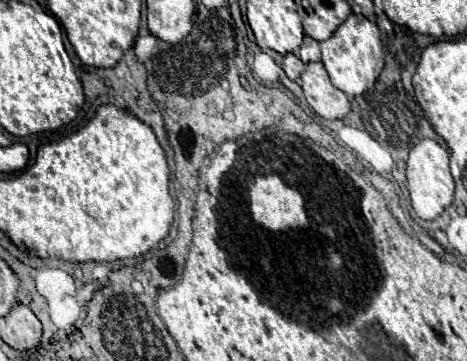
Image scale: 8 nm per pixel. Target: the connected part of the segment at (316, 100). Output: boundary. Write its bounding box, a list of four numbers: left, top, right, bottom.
[300,62,350,120]

